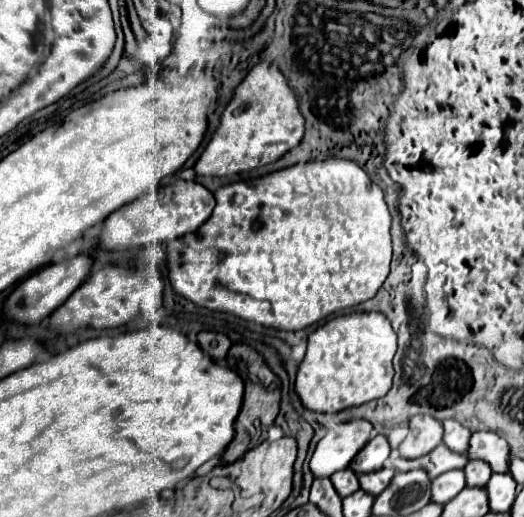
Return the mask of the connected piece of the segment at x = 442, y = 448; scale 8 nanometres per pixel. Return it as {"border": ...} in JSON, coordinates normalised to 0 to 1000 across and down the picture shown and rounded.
{"border":[[[847,857],[836,861],[832,868],[824,868],[817,880],[798,884],[798,888],[771,888],[771,884],[748,888],[752,907],[760,907],[760,911],[813,907],[821,926],[828,926],[840,915],[851,915],[859,907],[885,907],[889,896],[893,896],[893,884],[885,876],[870,876],[859,865],[851,865]]]}

